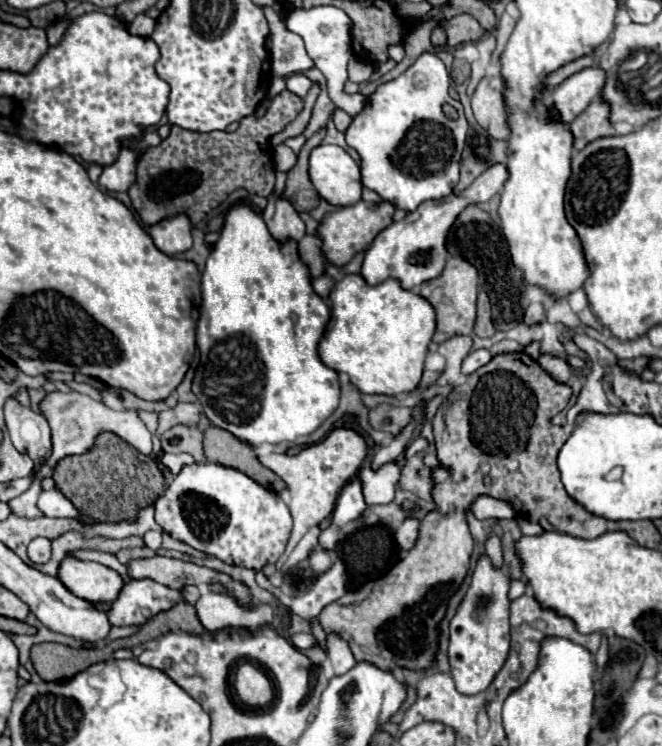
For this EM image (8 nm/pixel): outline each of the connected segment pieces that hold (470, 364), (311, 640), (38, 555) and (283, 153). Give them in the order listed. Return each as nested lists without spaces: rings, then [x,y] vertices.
[[[478,349],[478,351],[472,351],[472,353],[464,359],[464,363],[462,363],[462,373],[464,373],[464,375],[474,373],[476,369],[484,367],[490,359],[492,359],[492,355],[490,355],[490,351],[488,351],[488,349]]]
[[[296,633],[296,635],[292,635],[292,641],[294,641],[294,645],[298,645],[298,649],[308,649],[310,645],[318,643],[312,633]]]
[[[34,539],[28,547],[28,557],[34,563],[46,563],[50,559],[50,541],[48,539]]]
[[[278,145],[274,149],[274,161],[276,161],[276,171],[290,171],[296,163],[296,155],[290,147]]]

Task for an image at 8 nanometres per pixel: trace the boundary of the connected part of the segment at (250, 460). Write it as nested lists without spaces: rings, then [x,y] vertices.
[[[212,425],[204,431],[204,455],[212,463],[220,463],[224,467],[246,473],[250,479],[264,487],[270,487],[270,479],[280,479],[256,459],[254,449],[242,445],[242,441],[238,441],[232,433],[226,433],[224,429]]]

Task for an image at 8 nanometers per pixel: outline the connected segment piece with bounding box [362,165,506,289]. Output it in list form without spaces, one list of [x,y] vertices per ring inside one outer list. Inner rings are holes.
[[[492,165],[468,189],[464,189],[460,193],[450,193],[448,197],[438,199],[438,201],[424,201],[422,205],[418,205],[418,209],[408,213],[402,221],[386,227],[374,239],[374,243],[366,249],[362,277],[370,285],[376,285],[376,283],[382,283],[382,281],[394,277],[402,283],[404,289],[412,289],[412,287],[420,285],[422,281],[438,277],[438,273],[442,273],[446,257],[448,257],[446,235],[448,235],[452,223],[456,221],[458,213],[468,205],[484,203],[490,197],[494,197],[496,193],[500,193],[504,181],[506,181],[506,165]]]

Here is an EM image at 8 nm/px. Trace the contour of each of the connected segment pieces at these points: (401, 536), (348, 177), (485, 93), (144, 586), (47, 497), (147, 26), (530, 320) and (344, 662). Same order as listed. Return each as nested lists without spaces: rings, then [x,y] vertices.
[[[410,517],[394,531],[394,539],[402,551],[408,551],[414,547],[414,543],[418,539],[418,527],[420,527],[420,521]]]
[[[322,143],[312,149],[308,177],[318,195],[330,205],[352,205],[354,201],[360,201],[360,169],[338,145]]]
[[[486,77],[478,83],[472,95],[472,111],[482,129],[494,139],[506,139],[510,129],[506,129],[506,107],[502,105],[502,77]]]
[[[130,579],[124,583],[116,601],[106,611],[110,625],[142,625],[154,613],[166,611],[182,601],[182,593],[152,579]]]
[[[46,489],[40,493],[36,507],[46,515],[46,517],[72,517],[78,519],[80,511],[74,503],[70,503],[60,489]]]
[[[142,13],[142,15],[138,15],[138,17],[128,25],[128,31],[130,31],[132,35],[150,37],[152,31],[154,31],[154,25],[156,25],[156,21],[150,19],[146,13]]]
[[[540,303],[530,305],[530,309],[528,309],[526,317],[524,317],[524,321],[526,321],[528,325],[538,325],[538,323],[544,321],[544,319],[546,319],[546,315],[544,315],[544,307],[542,307]]]
[[[334,631],[326,633],[326,649],[328,649],[328,659],[332,663],[334,675],[344,675],[356,665],[348,643],[338,633]]]

